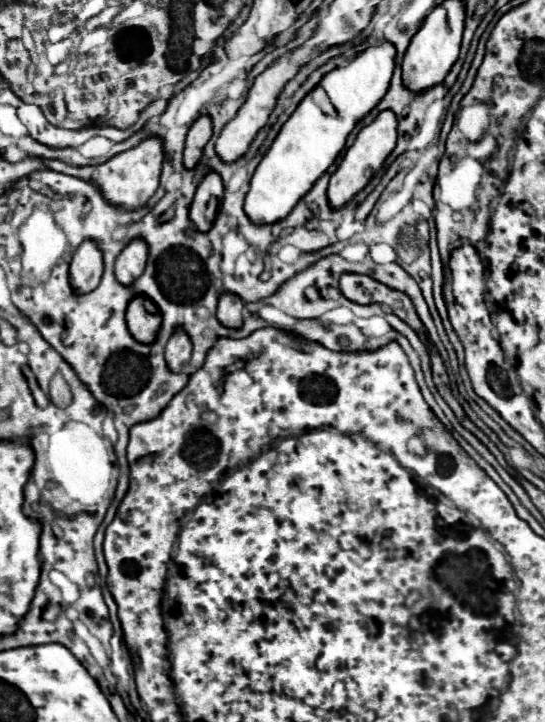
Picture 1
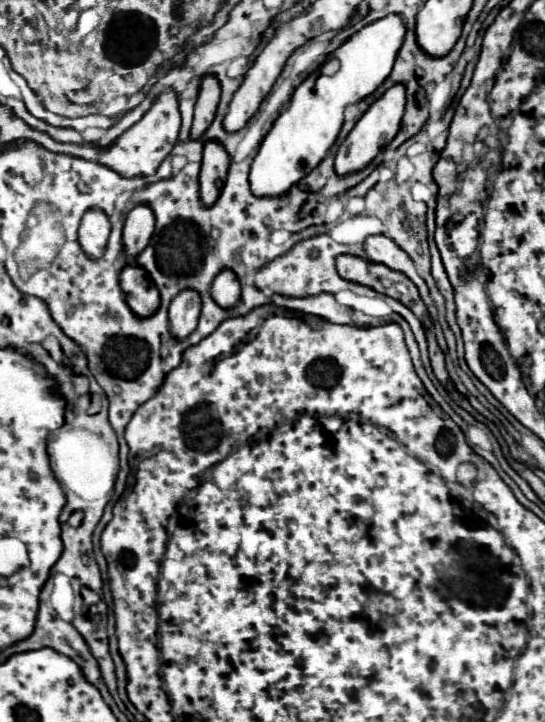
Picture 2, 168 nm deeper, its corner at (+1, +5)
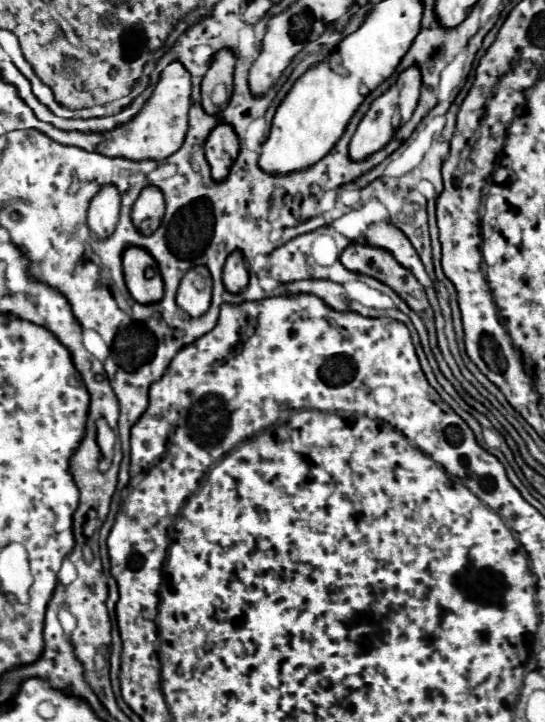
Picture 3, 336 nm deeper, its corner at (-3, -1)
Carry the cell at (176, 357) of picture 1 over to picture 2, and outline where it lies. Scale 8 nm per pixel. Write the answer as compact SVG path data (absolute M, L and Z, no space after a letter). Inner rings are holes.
M194 289L180 291L170 303L170 329L174 337L188 337L198 325L202 309L200 293Z

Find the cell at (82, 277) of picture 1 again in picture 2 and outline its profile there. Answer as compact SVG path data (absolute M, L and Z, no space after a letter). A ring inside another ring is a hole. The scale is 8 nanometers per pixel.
M88 209L84 213L80 229L78 229L78 241L82 249L88 253L88 257L96 259L104 253L110 227L112 227L110 217L102 209Z

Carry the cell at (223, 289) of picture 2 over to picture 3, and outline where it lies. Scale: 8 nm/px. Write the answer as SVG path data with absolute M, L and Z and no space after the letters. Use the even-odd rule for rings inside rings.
M234 251L224 265L222 281L228 293L240 293L248 285L248 269L244 265L244 259L238 251Z

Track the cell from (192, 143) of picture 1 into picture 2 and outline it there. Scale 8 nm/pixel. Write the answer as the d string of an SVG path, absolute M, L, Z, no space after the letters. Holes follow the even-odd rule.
M204 75L200 83L200 93L196 101L194 111L194 125L192 125L192 137L202 137L202 133L208 129L208 125L214 121L214 113L220 101L220 81L216 75Z

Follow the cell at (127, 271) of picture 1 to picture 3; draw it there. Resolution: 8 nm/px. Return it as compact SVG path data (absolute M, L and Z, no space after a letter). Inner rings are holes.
M146 187L132 207L134 227L144 235L152 235L160 227L162 217L164 217L164 199L160 189Z

